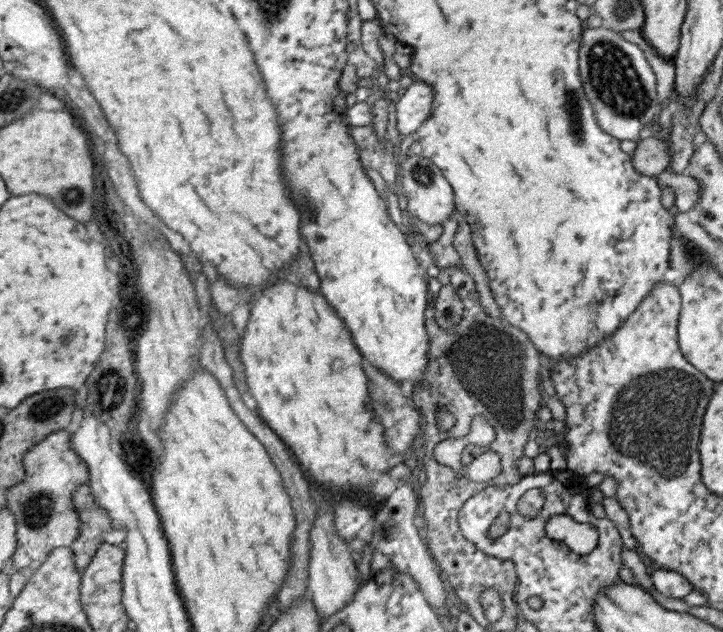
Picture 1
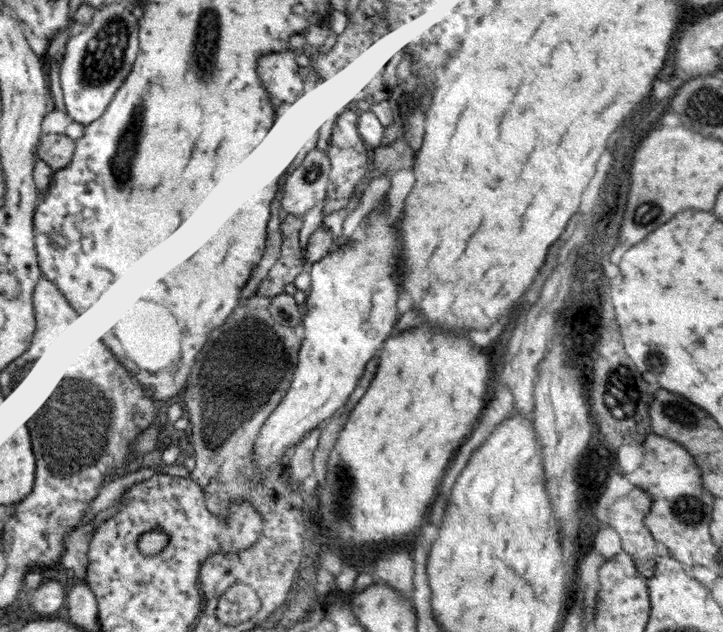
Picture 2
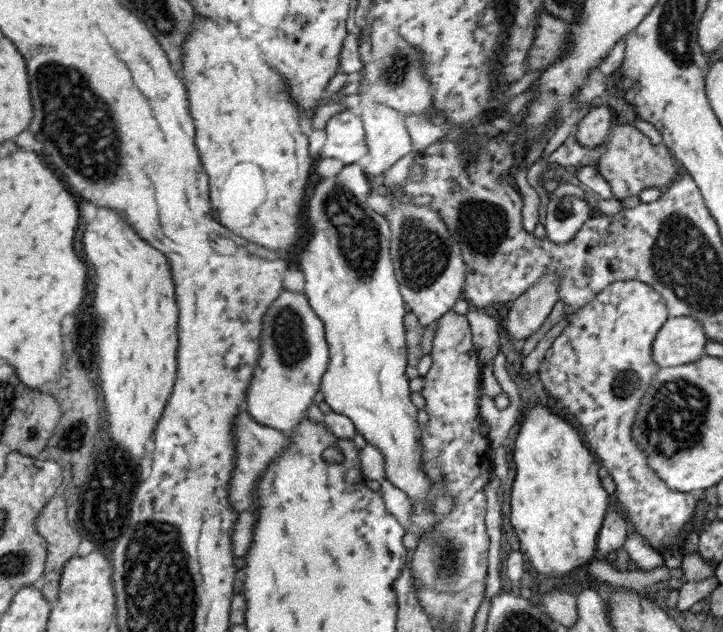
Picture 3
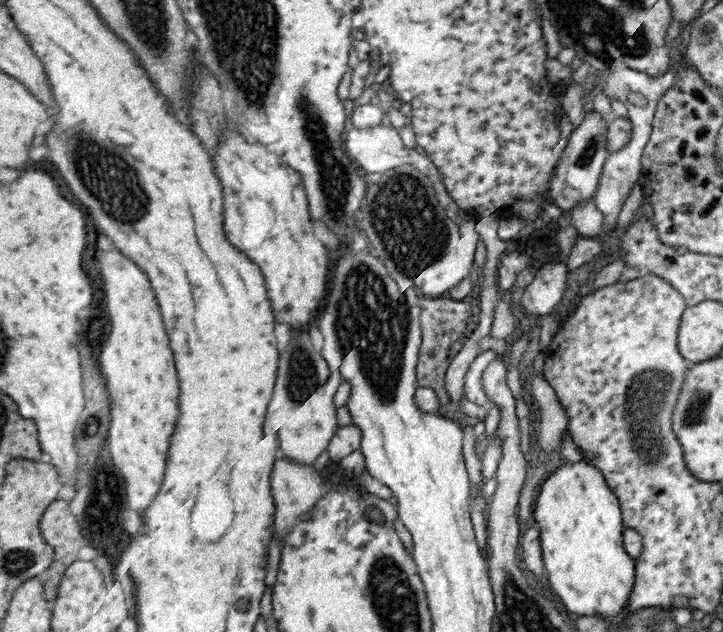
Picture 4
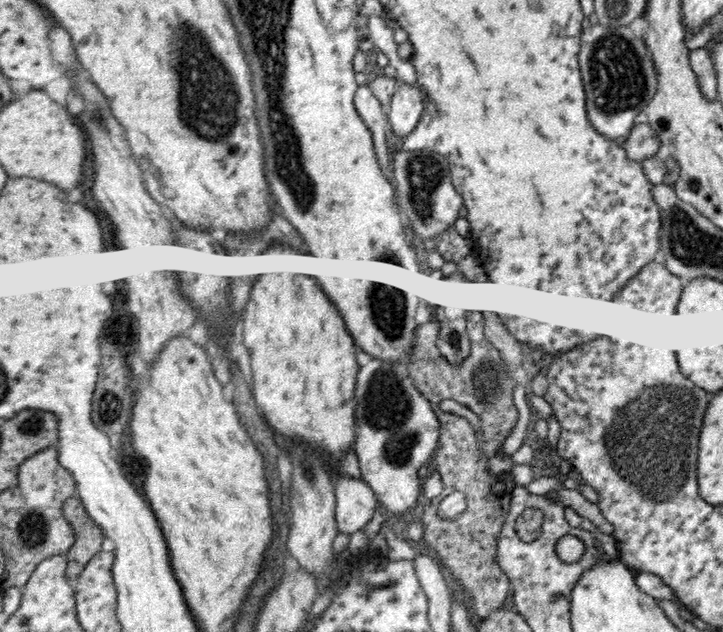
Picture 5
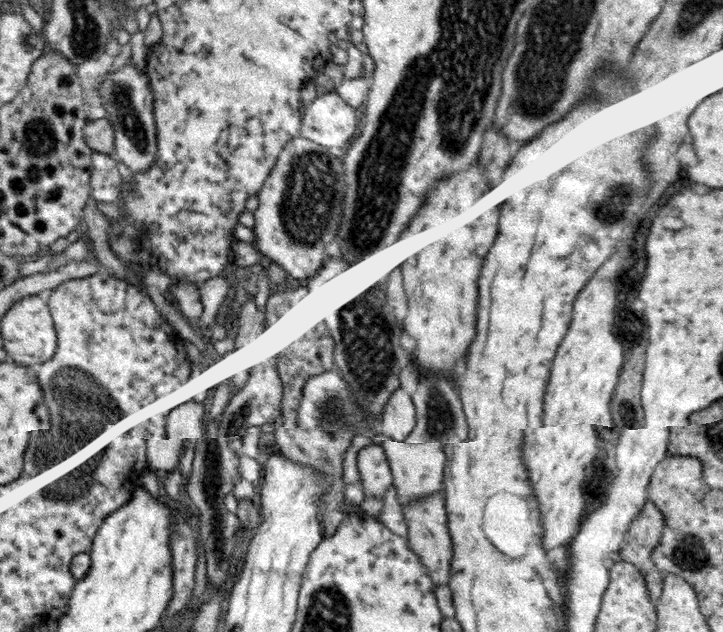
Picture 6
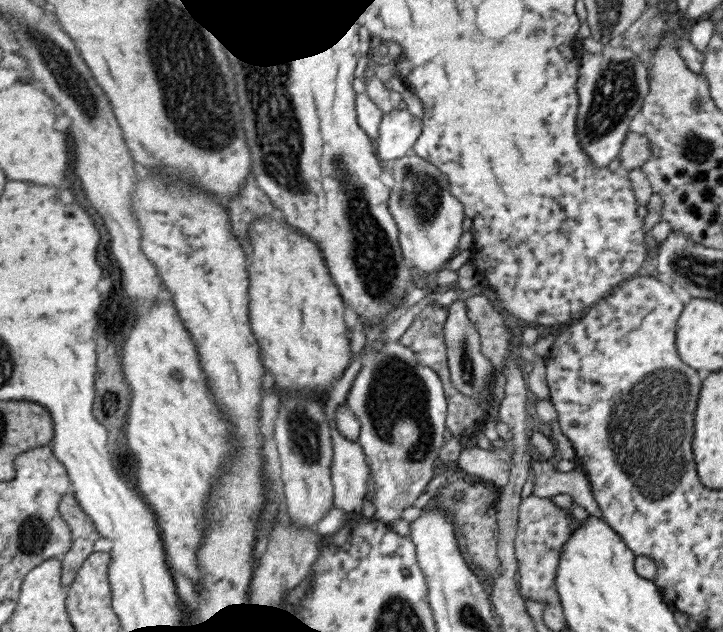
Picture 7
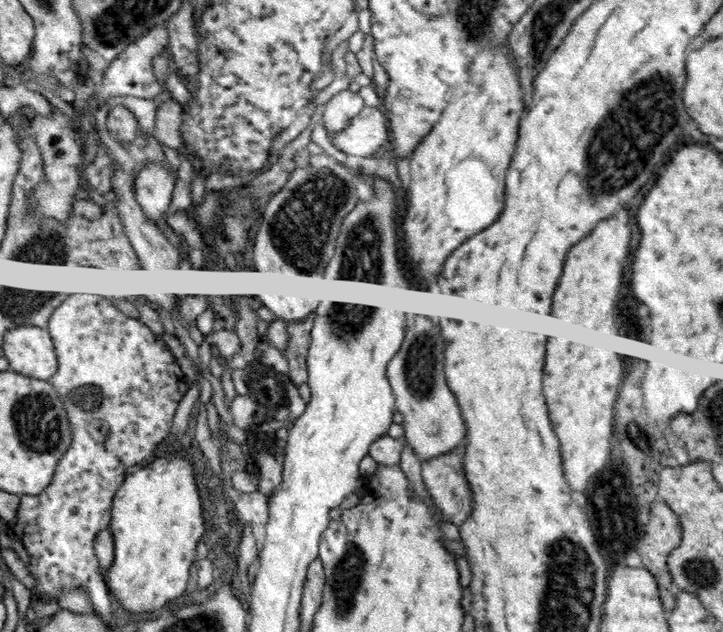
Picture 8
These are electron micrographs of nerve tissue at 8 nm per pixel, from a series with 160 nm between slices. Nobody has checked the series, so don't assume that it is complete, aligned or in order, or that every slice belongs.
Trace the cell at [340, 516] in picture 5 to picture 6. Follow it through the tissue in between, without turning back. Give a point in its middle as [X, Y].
[372, 467]

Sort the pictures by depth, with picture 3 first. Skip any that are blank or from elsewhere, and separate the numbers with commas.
3, 8, 4, 6, 7, 5, 1, 2

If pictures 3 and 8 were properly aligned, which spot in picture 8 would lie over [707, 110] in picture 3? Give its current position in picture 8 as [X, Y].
[17, 99]

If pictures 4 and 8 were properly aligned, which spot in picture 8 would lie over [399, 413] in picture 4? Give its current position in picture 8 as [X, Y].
[328, 431]

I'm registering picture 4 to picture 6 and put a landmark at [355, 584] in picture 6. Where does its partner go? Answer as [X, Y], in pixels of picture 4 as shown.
[367, 569]

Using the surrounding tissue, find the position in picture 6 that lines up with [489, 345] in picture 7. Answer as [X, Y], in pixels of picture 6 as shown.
[238, 336]

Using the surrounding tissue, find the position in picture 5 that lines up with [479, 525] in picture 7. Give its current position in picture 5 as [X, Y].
[478, 538]

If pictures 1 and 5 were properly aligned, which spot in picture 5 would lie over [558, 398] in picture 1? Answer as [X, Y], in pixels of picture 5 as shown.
[557, 413]

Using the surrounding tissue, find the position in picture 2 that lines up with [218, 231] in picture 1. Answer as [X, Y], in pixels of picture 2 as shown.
[515, 242]

